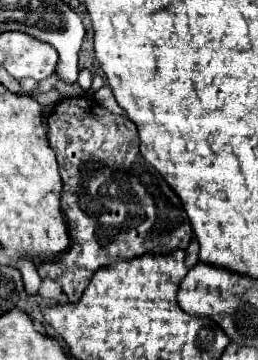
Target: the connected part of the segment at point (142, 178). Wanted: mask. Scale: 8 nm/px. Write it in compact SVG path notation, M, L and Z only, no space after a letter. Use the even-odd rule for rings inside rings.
M66 98L56 104L48 116L48 142L56 152L56 160L62 174L62 210L68 220L70 248L58 258L58 262L46 262L38 266L40 278L52 278L62 284L70 302L78 302L86 290L90 278L98 268L110 266L118 260L132 260L144 254L168 254L172 250L186 250L192 240L192 228L178 196L170 190L166 180L150 166L138 150L138 130L126 116L112 114L108 110L96 112L86 106L82 114L82 102L88 98Z

